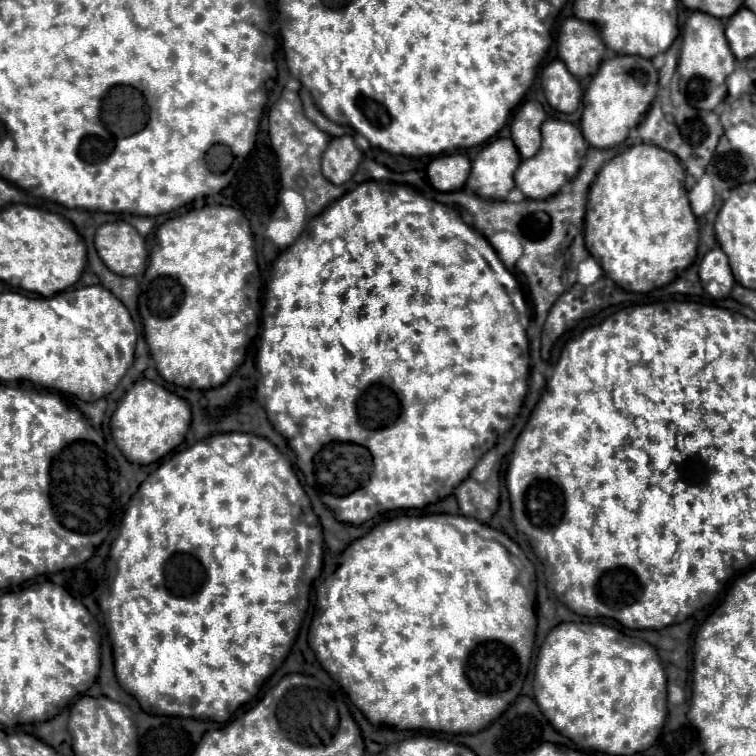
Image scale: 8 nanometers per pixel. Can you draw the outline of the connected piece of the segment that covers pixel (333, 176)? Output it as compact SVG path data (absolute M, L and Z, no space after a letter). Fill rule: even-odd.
M351 136L333 138L323 154L323 176L333 184L347 182L361 162L361 150L355 148Z

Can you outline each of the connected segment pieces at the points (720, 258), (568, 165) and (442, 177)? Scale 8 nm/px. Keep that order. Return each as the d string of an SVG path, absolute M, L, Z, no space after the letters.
M713 248L703 256L701 266L699 266L699 278L701 278L703 288L715 300L721 300L721 298L729 296L729 292L735 284L735 278L731 274L727 256L723 254L721 248Z
M551 118L543 122L541 136L543 136L543 142L541 142L539 152L533 158L523 160L515 172L515 186L525 194L525 198L531 198L531 200L545 200L557 194L561 186L579 172L581 162L587 152L585 138L581 136L579 128L573 126L571 122Z
M443 154L427 166L427 178L439 192L455 192L465 186L471 160L463 154Z

